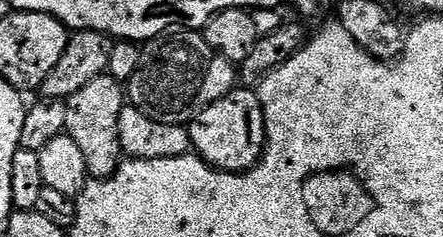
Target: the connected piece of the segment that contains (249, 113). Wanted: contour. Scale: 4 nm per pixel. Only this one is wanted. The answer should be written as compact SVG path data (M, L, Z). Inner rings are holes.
M234 88L230 94L200 110L188 123L189 141L196 157L210 168L226 174L244 174L261 161L265 150L265 117L261 100L249 88Z

